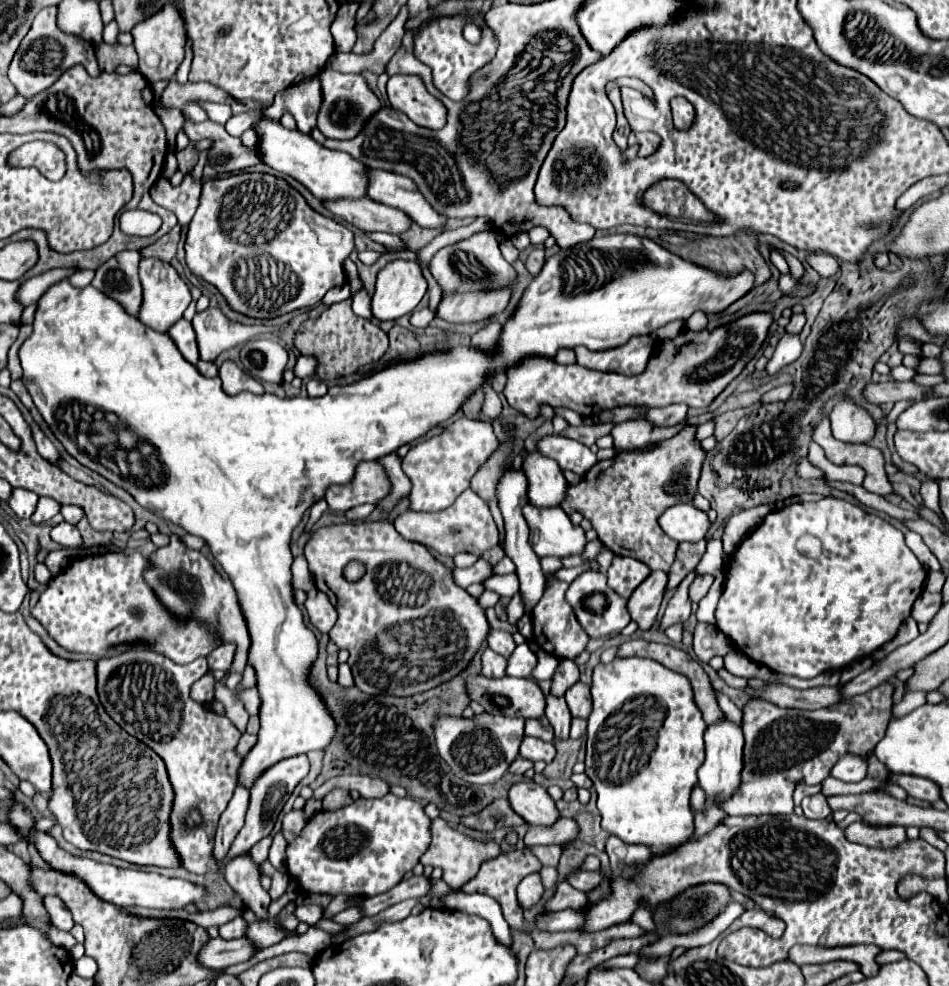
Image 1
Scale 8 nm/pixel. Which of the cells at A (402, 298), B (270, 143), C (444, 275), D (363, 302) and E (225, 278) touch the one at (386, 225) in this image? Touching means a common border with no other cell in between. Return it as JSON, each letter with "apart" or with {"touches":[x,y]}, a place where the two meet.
{"A":"apart","B":{"touches":[344,197]},"C":"apart","D":"apart","E":{"touches":[340,220]}}

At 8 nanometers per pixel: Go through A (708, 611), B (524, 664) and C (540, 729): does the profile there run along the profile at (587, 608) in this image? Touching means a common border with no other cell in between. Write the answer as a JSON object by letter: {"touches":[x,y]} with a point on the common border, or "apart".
{"A":"apart","B":"apart","C":"apart"}

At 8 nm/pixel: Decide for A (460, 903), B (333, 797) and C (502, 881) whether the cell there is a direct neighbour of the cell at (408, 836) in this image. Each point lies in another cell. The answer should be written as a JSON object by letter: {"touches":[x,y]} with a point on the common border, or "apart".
{"A":"apart","B":{"touches":[338,808]},"C":"apart"}

